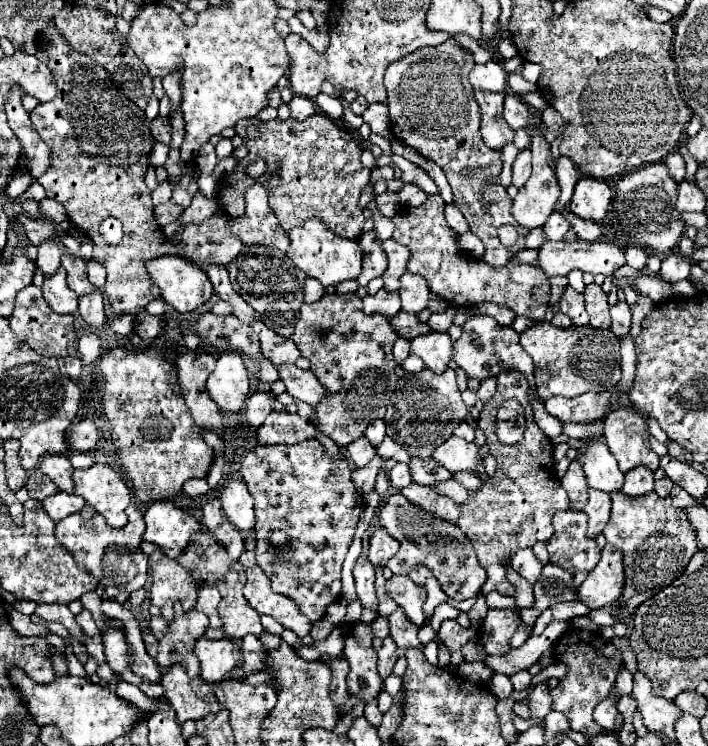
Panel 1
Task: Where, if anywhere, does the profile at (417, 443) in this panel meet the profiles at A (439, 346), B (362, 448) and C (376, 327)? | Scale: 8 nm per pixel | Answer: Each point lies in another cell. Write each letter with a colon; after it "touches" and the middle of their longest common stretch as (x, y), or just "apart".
A: touches (437, 372)
B: apart
C: touches (392, 394)

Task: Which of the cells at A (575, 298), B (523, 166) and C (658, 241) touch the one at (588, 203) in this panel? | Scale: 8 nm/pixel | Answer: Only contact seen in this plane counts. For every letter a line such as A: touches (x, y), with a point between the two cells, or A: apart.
A: apart
B: apart
C: touches (612, 203)

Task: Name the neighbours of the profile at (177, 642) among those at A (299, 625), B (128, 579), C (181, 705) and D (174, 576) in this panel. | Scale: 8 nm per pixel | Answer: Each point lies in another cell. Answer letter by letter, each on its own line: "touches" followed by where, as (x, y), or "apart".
A: apart
B: apart
C: touches (186, 669)
D: touches (182, 606)

